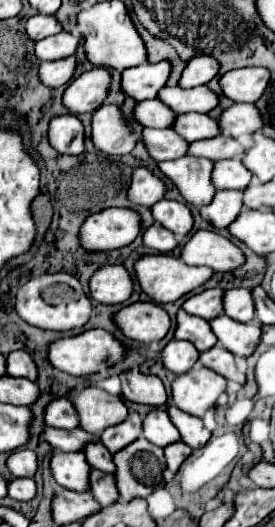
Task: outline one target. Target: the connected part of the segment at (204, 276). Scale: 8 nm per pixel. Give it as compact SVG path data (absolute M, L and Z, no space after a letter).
M165 253L141 255L133 267L141 289L157 303L177 301L213 275L209 267L193 267Z

